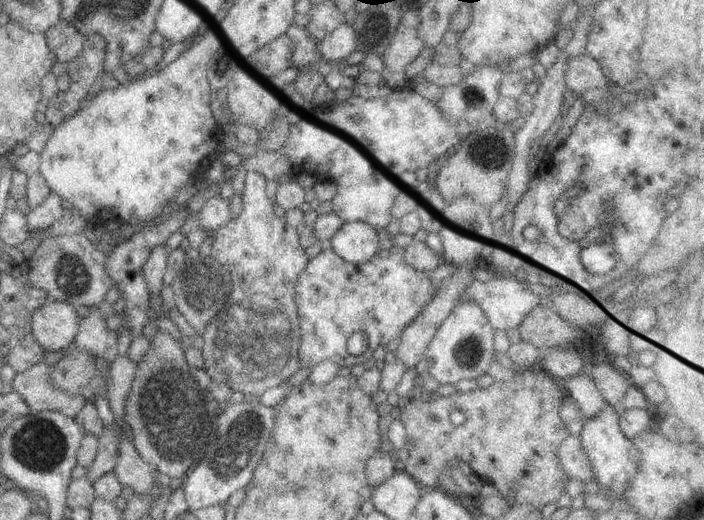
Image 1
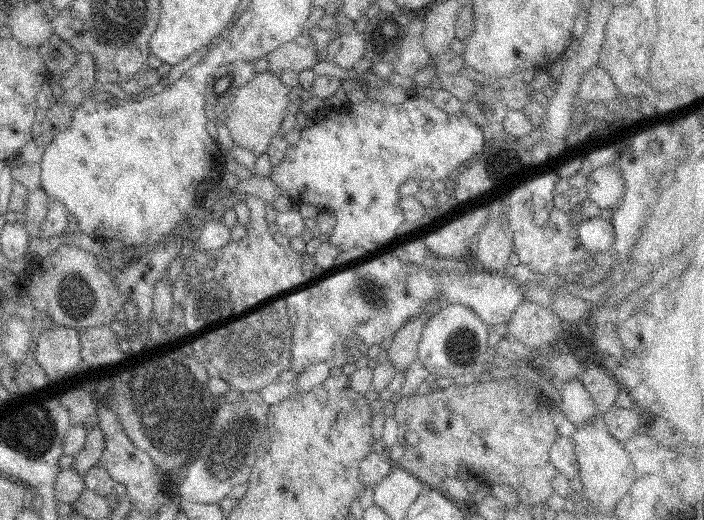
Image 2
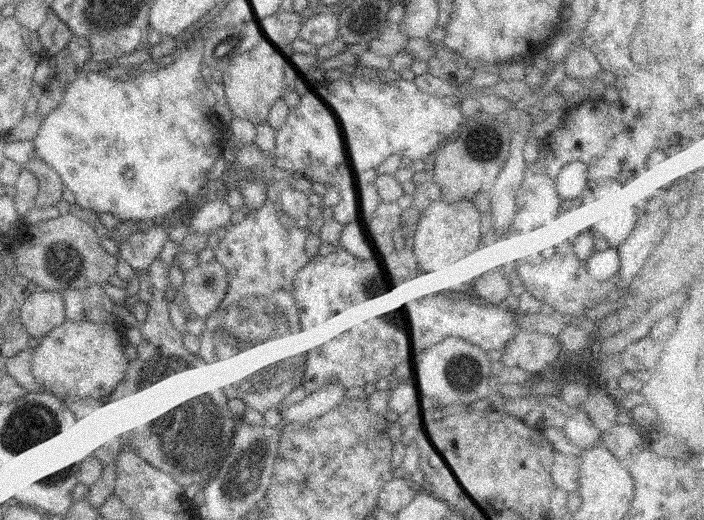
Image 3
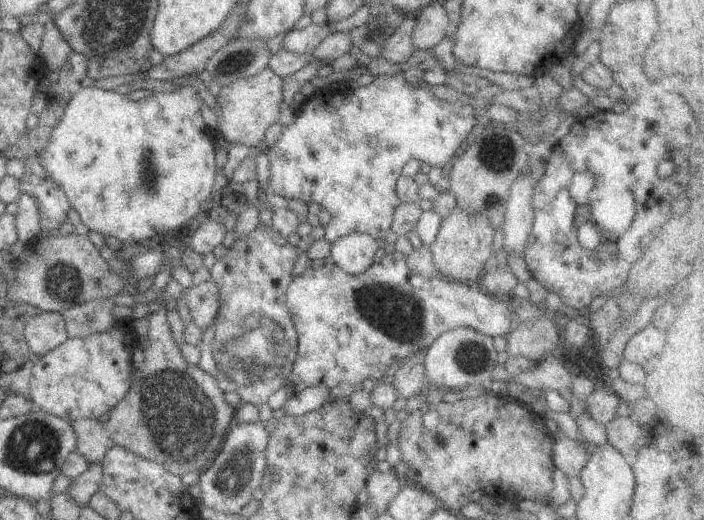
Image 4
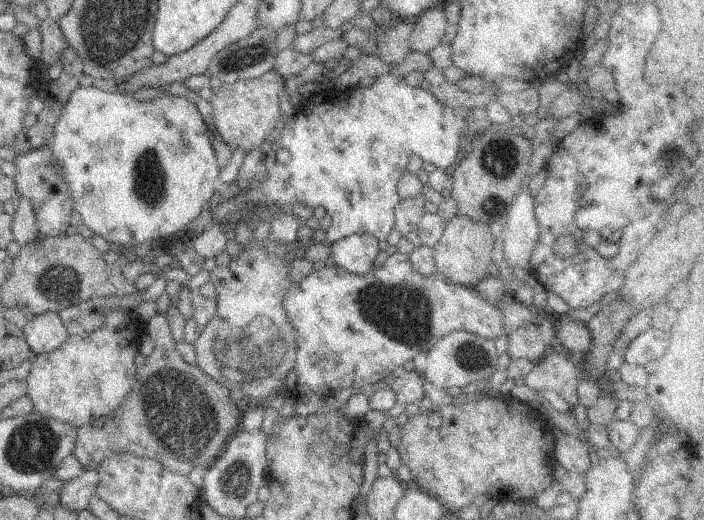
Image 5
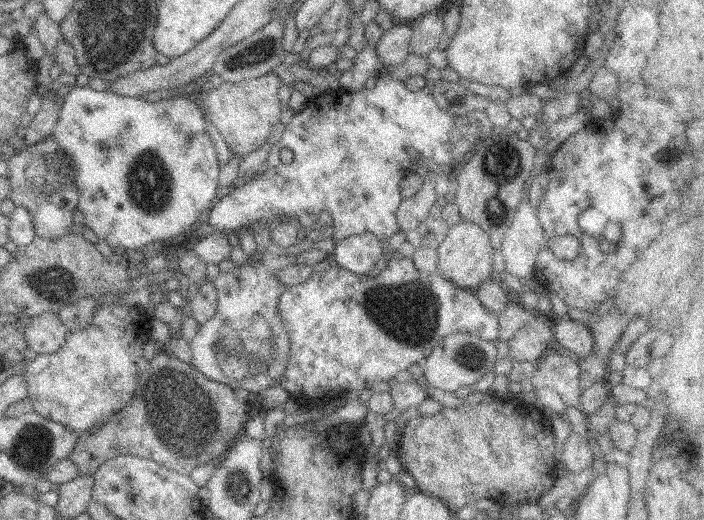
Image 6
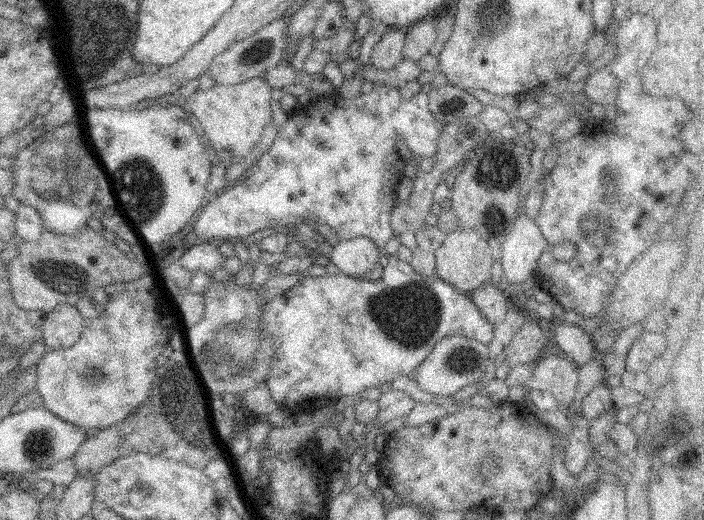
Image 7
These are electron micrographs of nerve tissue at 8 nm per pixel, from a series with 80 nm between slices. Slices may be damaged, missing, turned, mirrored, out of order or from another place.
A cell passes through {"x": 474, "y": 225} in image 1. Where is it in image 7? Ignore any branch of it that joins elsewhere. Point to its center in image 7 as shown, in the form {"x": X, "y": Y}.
{"x": 464, "y": 260}

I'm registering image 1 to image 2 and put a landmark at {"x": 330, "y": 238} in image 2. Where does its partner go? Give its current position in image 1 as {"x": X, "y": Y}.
{"x": 330, "y": 213}

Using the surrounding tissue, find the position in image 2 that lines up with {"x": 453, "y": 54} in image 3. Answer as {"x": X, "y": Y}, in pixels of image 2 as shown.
{"x": 470, "y": 72}

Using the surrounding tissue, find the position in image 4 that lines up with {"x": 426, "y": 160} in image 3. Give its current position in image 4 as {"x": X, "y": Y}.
{"x": 441, "y": 165}

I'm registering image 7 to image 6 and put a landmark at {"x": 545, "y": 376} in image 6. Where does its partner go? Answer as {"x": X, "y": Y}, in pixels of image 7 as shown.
{"x": 541, "y": 378}

